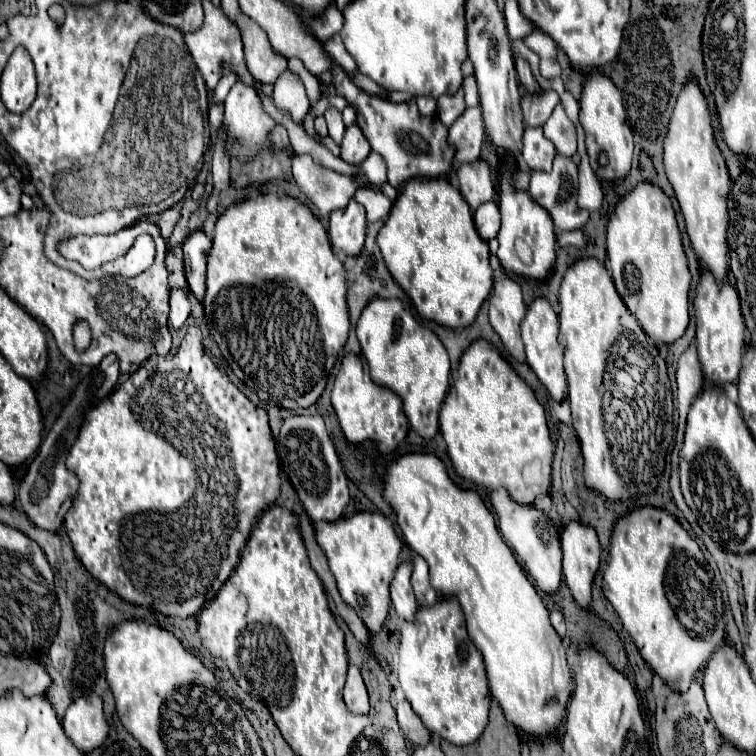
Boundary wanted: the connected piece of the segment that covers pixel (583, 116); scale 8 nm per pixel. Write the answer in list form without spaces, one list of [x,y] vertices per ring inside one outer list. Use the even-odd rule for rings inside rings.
[[[597,70],[597,74],[587,74],[583,80],[583,94],[581,94],[581,110],[579,122],[587,136],[587,154],[595,174],[601,180],[617,180],[625,178],[631,170],[633,158],[633,132],[627,124],[623,98],[619,88]]]

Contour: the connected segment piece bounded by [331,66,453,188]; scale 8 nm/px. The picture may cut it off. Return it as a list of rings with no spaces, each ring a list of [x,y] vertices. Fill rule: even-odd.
[[[333,66],[331,74],[333,74],[333,86],[337,96],[345,98],[347,106],[355,108],[357,126],[367,136],[371,150],[385,160],[389,184],[399,188],[411,178],[423,178],[423,176],[437,178],[451,172],[453,150],[447,146],[447,128],[441,124],[439,118],[423,118],[415,102],[393,104],[381,100],[379,96],[371,96],[363,92],[353,84],[353,80],[345,74],[341,66]],[[337,84],[341,86],[337,88]]]

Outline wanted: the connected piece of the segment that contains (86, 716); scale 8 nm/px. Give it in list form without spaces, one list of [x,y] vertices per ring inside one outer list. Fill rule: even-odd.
[[[95,696],[73,700],[65,712],[63,730],[83,754],[99,748],[109,734],[101,698]]]

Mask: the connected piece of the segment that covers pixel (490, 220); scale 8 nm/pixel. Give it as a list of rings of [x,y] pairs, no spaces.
[[[491,200],[491,202],[477,208],[477,212],[475,212],[475,228],[477,228],[479,236],[485,242],[497,238],[497,230],[501,228],[501,216],[499,216],[499,208],[497,208],[495,200]]]

